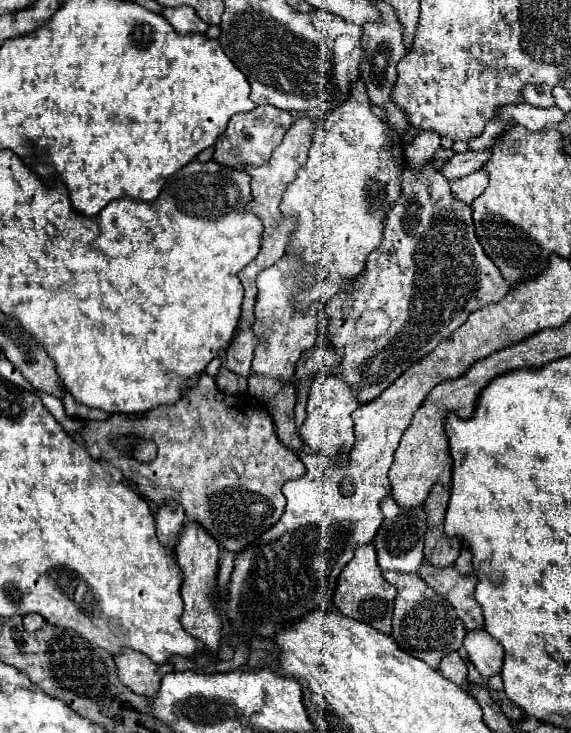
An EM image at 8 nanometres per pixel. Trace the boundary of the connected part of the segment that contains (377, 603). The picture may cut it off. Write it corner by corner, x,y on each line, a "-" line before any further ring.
360,545
352,557
352,561
342,569
338,583
336,583
336,593
332,597
332,603
336,609
340,609
340,613
354,617
356,621
364,621
370,627
390,635
392,631
392,611
394,611
394,597
396,597
396,589
384,581
382,571
376,563
376,551
374,545

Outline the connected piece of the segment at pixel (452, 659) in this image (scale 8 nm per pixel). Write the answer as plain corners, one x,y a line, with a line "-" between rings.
456,651
448,653
448,655
442,659
440,673
442,673
446,679
450,679
452,683
456,683
458,687
468,689
468,681
466,681
468,669
466,669
466,663
460,659
460,655
458,655

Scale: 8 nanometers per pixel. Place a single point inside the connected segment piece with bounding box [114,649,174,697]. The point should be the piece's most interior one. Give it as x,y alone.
139,674

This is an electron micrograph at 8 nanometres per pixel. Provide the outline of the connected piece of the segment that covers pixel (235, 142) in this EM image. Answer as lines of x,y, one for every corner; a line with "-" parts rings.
256,107
250,113
238,113
228,121
226,131
218,137
214,145
214,155
212,159
220,165
232,167
232,169
248,169
250,165
266,165
272,151
280,145
282,137
294,123
292,115
288,111
276,109
276,107

